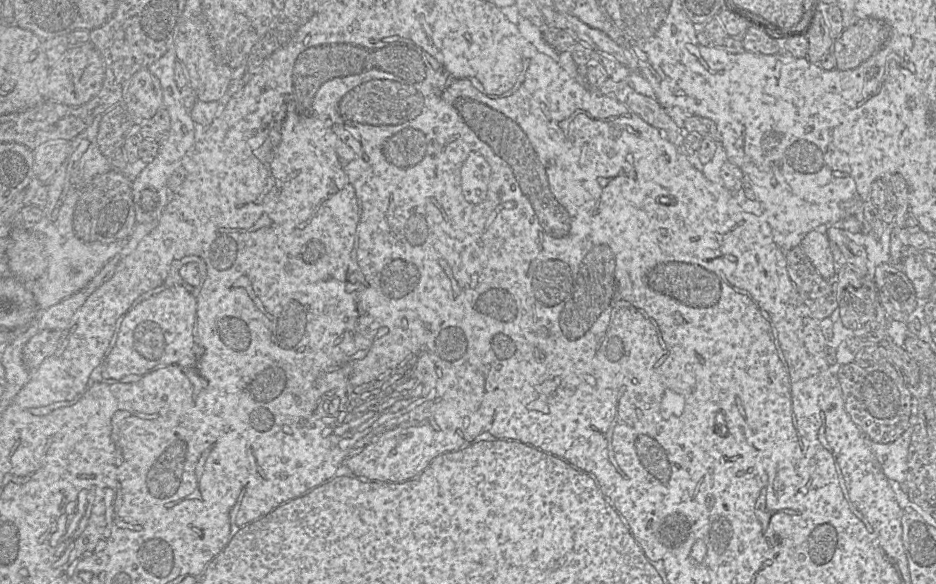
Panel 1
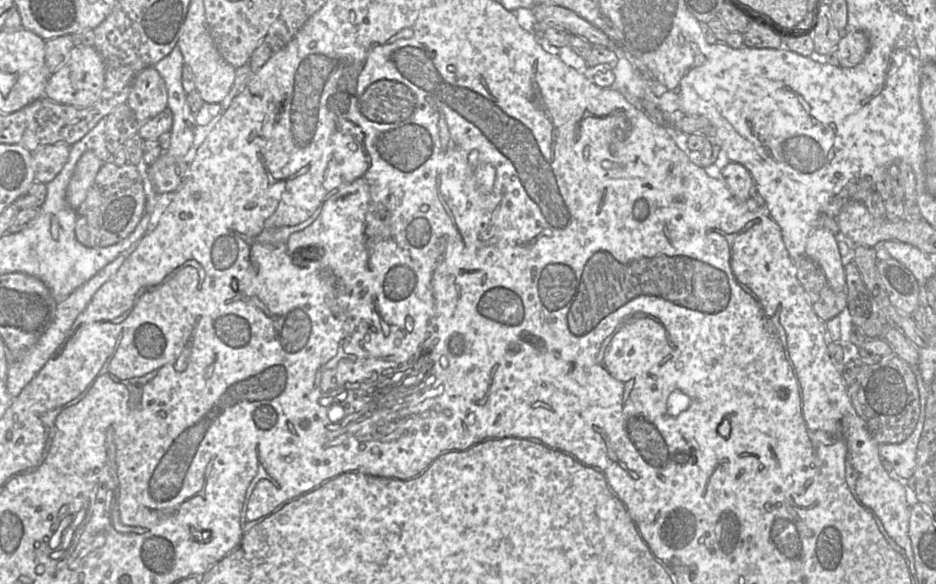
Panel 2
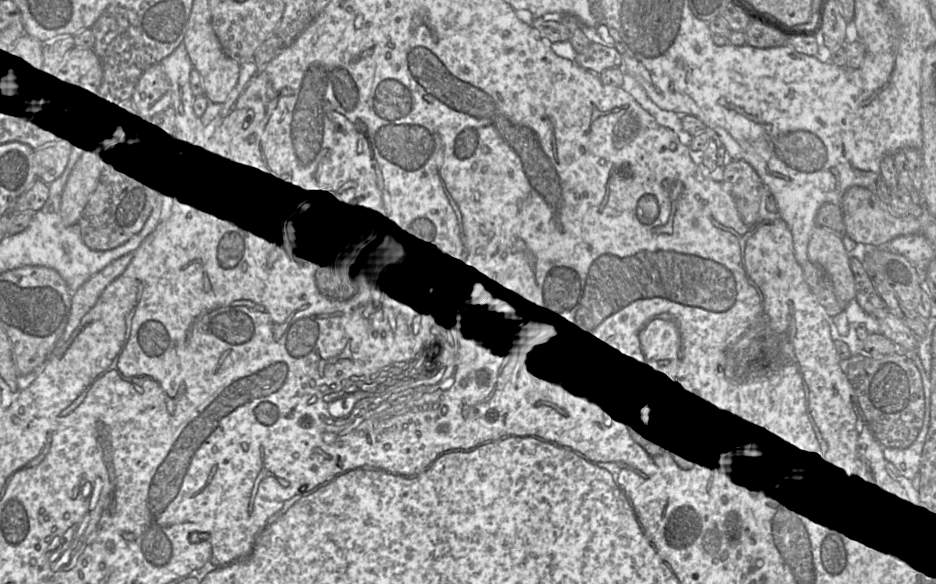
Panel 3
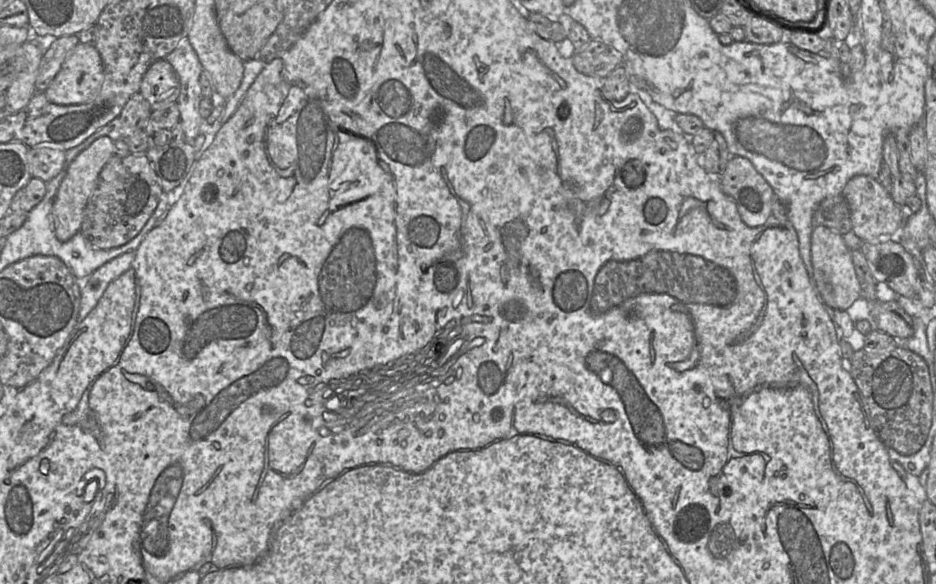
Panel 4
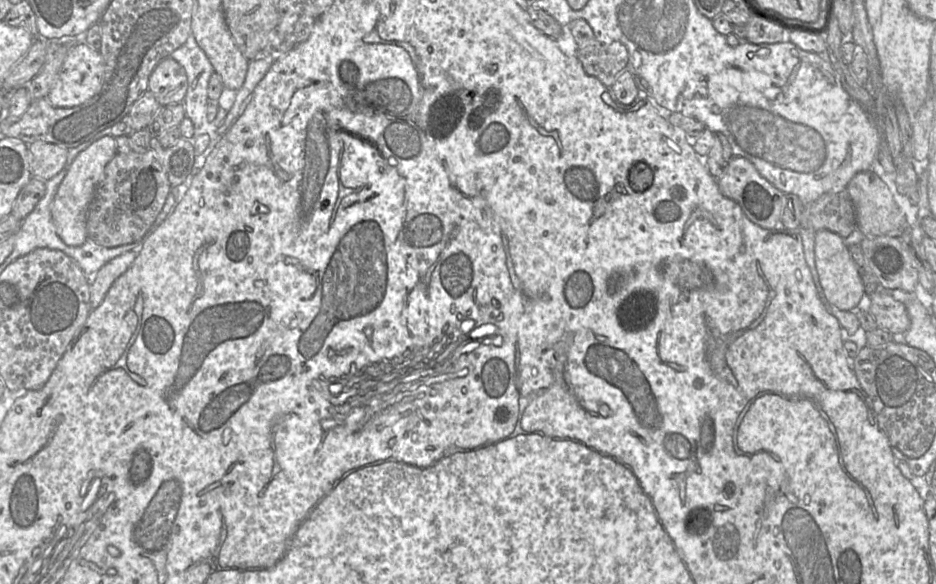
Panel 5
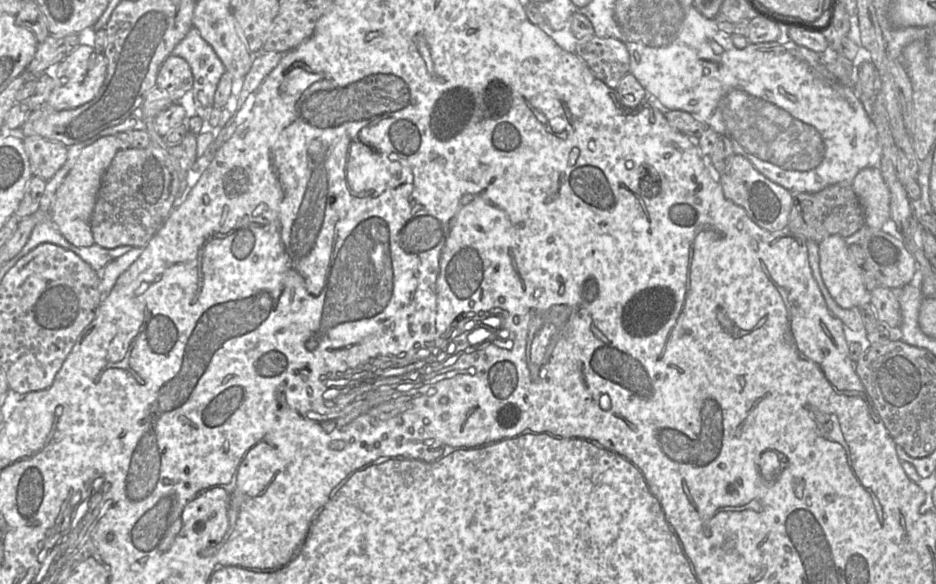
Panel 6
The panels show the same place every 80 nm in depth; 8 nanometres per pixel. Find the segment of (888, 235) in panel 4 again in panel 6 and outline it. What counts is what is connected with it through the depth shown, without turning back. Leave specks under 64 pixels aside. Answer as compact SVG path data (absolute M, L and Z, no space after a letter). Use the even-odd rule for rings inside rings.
M869 165L859 171L852 188L862 203L865 225L882 229L891 218L890 191L878 165Z

